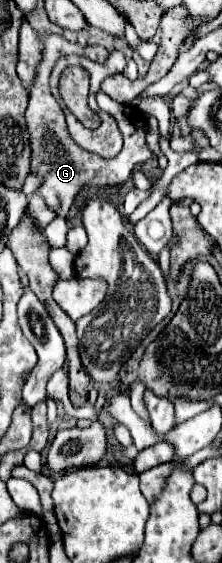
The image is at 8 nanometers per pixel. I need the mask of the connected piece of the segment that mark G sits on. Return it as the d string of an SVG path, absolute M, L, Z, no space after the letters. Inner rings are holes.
M37 32L41 44L43 44L43 56L41 56L41 64L37 66L37 76L31 84L31 92L29 92L29 106L25 112L25 120L27 120L27 130L29 130L29 140L31 140L31 172L41 176L43 182L37 188L37 194L43 196L45 204L57 214L57 216L67 216L67 210L71 208L75 196L87 188L87 186L115 186L115 184L123 184L129 180L133 168L137 164L143 164L147 160L151 160L155 156L155 152L147 146L145 140L145 120L135 112L133 106L129 104L117 104L113 102L107 94L99 91L96 94L98 106L106 112L111 112L117 122L119 128L123 132L123 150L119 156L115 158L101 158L97 154L91 154L87 150L83 150L79 144L73 142L73 138L69 136L69 128L65 122L65 114L61 110L61 106L57 104L57 100L51 96L49 92L49 74L53 70L53 64L57 58L67 56L67 54L79 54L90 60L105 60L109 56L109 52L103 46L87 45L81 46L77 42L69 42L67 38L59 36L59 34L41 34Z

